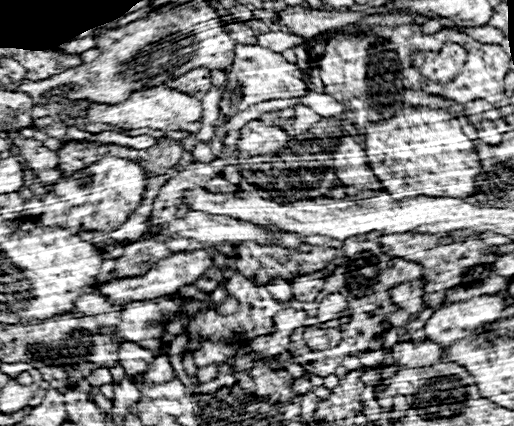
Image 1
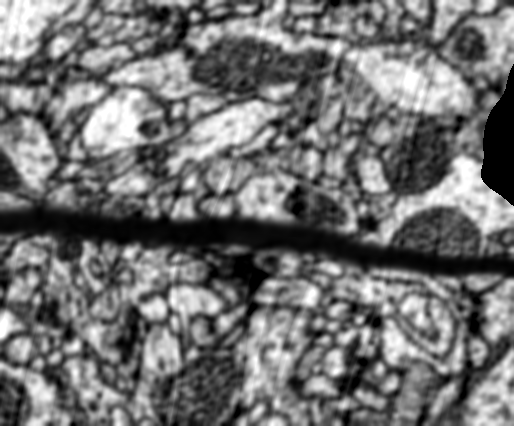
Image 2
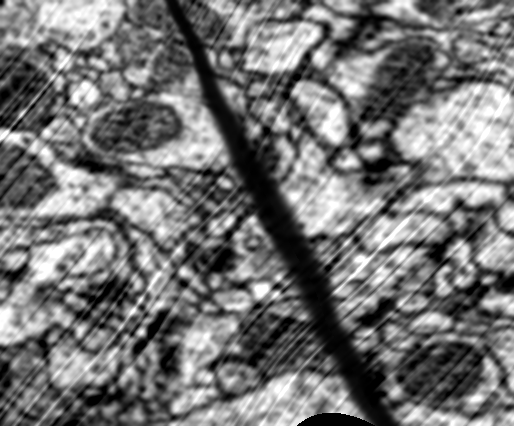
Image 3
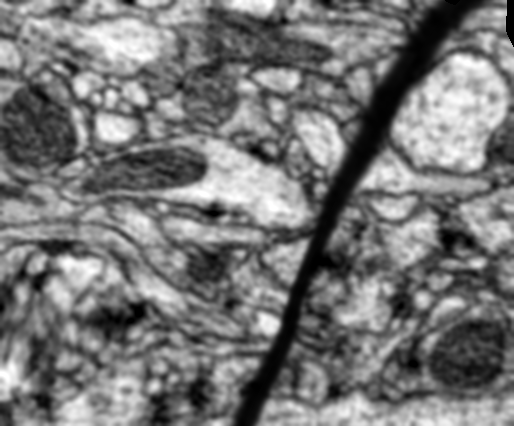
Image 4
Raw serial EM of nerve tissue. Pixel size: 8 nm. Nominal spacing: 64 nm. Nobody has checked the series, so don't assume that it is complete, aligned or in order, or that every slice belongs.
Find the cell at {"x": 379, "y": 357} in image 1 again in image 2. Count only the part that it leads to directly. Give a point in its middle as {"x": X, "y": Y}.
{"x": 72, "y": 346}

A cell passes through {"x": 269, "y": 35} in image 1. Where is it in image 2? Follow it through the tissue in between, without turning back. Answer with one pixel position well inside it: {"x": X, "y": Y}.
{"x": 65, "y": 101}

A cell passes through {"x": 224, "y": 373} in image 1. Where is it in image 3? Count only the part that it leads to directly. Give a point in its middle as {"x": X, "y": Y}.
{"x": 238, "y": 301}

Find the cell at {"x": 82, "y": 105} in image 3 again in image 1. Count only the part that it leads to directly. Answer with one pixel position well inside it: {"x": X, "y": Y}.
{"x": 8, "y": 178}

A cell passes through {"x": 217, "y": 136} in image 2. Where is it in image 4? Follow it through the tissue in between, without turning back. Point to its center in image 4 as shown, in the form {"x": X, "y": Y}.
{"x": 325, "y": 147}

